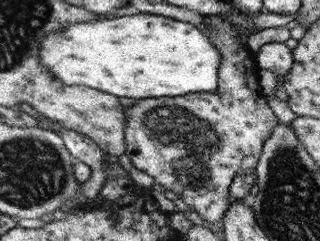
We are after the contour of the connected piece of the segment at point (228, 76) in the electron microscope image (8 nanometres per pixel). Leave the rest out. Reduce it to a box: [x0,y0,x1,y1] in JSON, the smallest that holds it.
[125,16,279,225]

